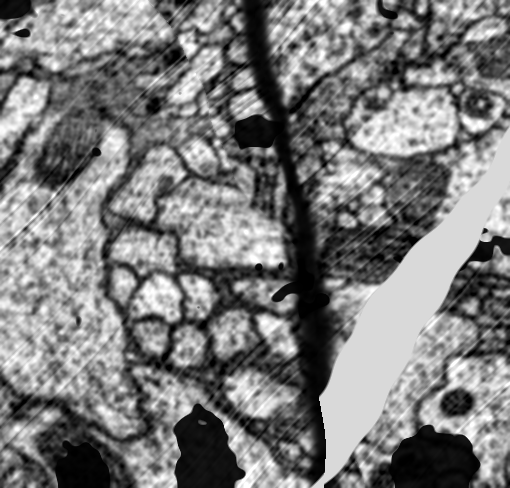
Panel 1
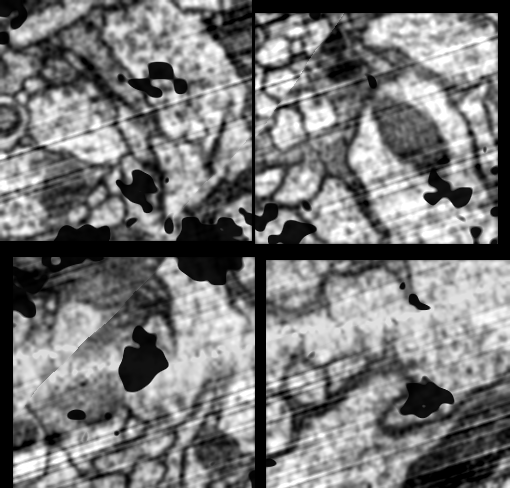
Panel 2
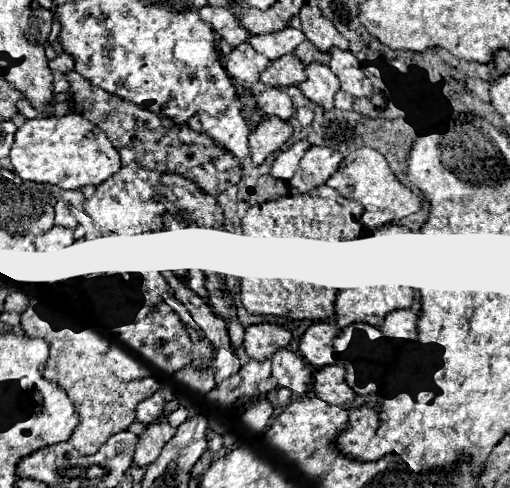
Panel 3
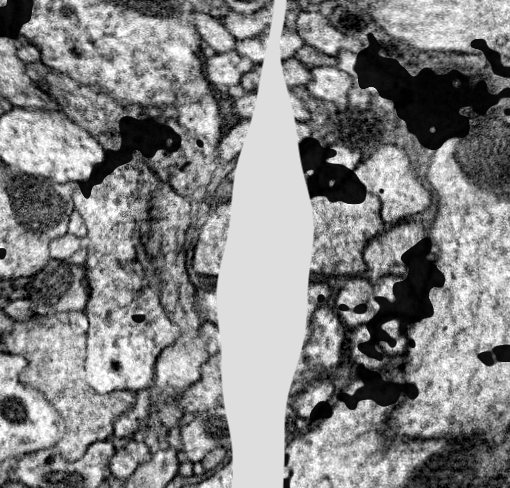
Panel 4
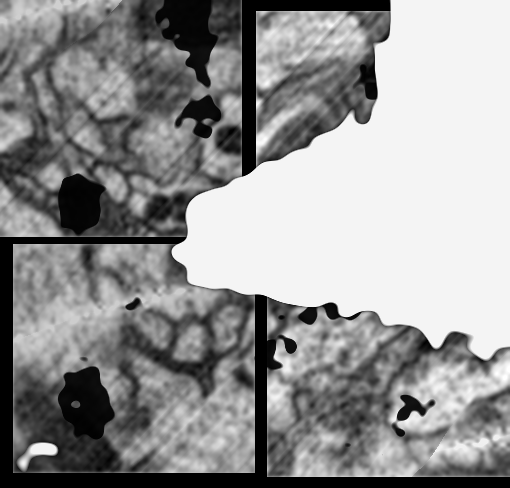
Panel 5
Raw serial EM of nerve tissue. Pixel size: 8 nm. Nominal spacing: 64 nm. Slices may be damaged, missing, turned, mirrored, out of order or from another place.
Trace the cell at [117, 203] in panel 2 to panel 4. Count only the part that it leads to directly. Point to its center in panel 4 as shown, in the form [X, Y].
[59, 248]

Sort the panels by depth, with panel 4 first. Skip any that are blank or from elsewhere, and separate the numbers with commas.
4, 3, 1, 5, 2

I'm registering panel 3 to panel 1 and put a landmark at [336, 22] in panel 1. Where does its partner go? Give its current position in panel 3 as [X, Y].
[121, 55]

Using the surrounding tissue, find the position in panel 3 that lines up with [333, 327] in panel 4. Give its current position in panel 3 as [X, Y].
[298, 369]

